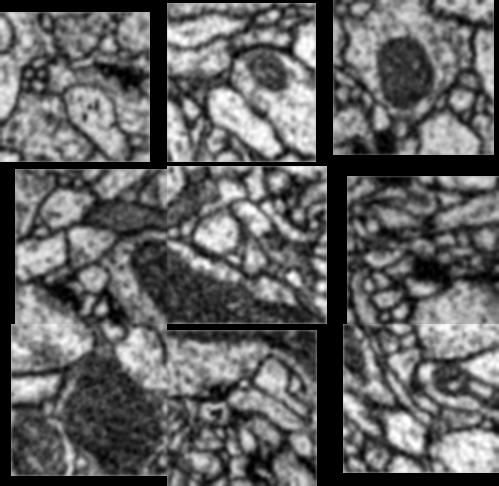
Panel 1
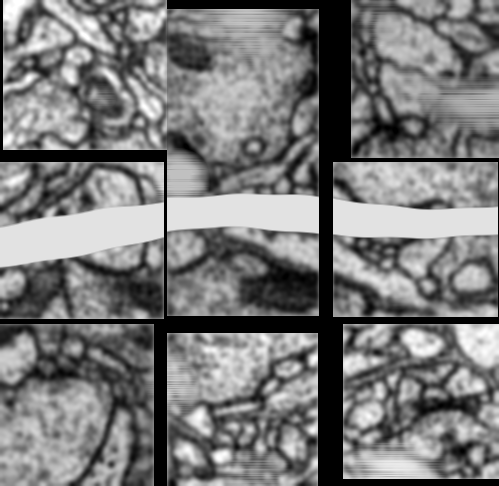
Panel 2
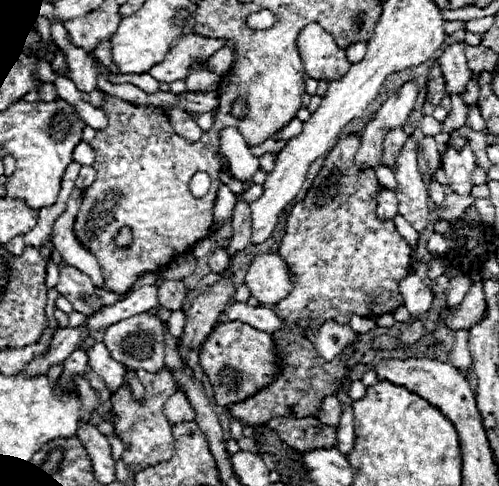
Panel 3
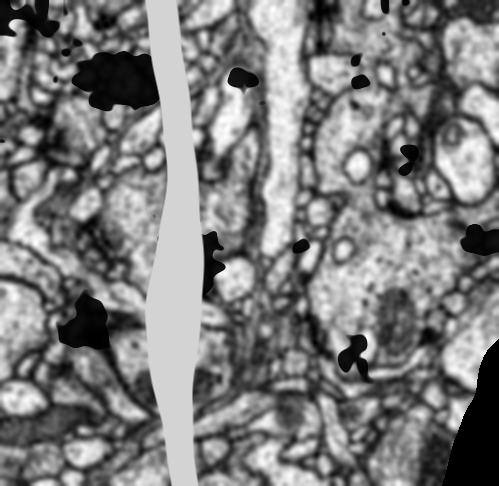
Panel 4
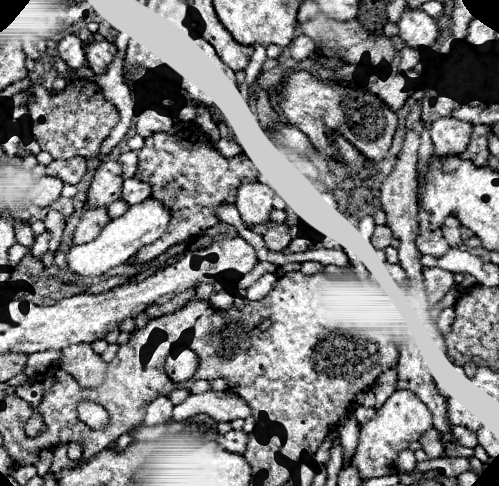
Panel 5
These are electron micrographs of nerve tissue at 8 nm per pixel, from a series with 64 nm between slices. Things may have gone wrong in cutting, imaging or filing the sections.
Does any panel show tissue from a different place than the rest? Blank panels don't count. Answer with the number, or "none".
none

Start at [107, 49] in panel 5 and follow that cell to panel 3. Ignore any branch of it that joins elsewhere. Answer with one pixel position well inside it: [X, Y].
[471, 310]

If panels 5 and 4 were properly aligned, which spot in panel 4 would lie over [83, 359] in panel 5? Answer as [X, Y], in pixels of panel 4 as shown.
[326, 69]

